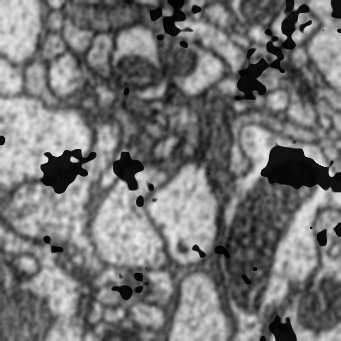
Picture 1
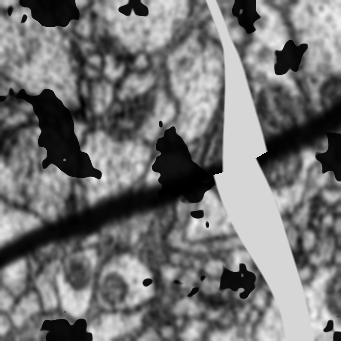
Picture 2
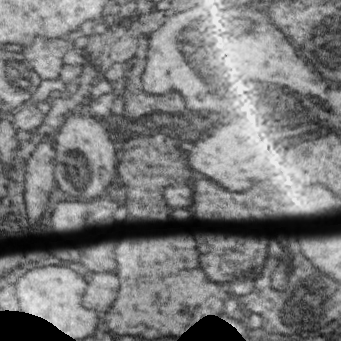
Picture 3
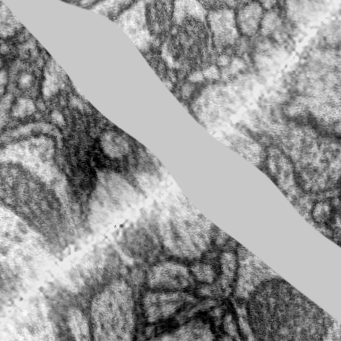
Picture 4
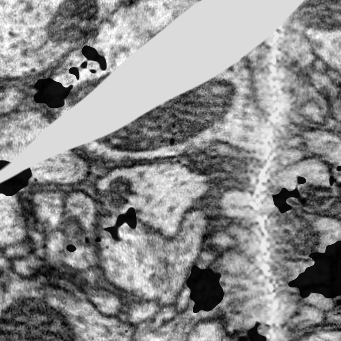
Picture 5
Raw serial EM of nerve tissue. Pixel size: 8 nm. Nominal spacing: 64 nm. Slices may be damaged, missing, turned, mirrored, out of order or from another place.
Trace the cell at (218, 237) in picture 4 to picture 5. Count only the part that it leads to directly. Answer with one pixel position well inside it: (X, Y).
(138, 312)

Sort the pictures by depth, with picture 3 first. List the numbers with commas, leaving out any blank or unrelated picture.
3, 2, 1, 5, 4

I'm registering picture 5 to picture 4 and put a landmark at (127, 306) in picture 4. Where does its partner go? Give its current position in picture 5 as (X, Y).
(53, 176)

